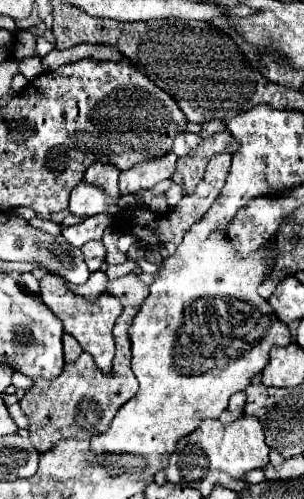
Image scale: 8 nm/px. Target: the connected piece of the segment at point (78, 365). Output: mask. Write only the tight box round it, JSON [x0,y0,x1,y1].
[20,273,148,453]

